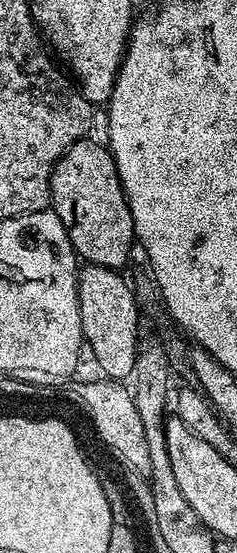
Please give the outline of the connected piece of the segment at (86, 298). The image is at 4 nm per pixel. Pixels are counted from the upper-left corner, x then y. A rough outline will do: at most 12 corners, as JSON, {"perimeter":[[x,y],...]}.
{"perimeter":[[117,270],[78,272],[85,345],[110,380],[132,375],[140,307]]}

